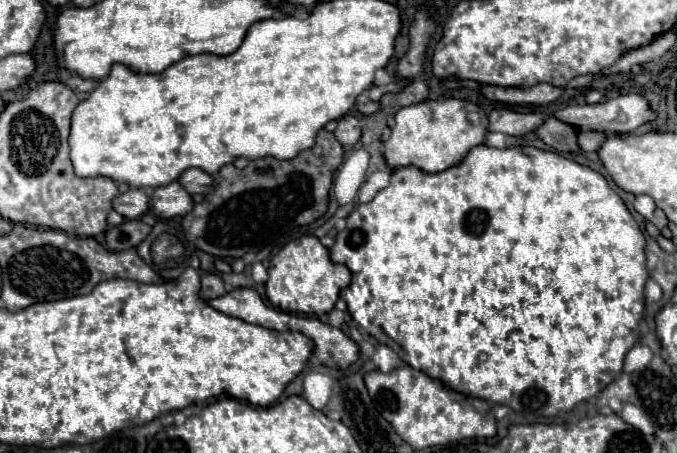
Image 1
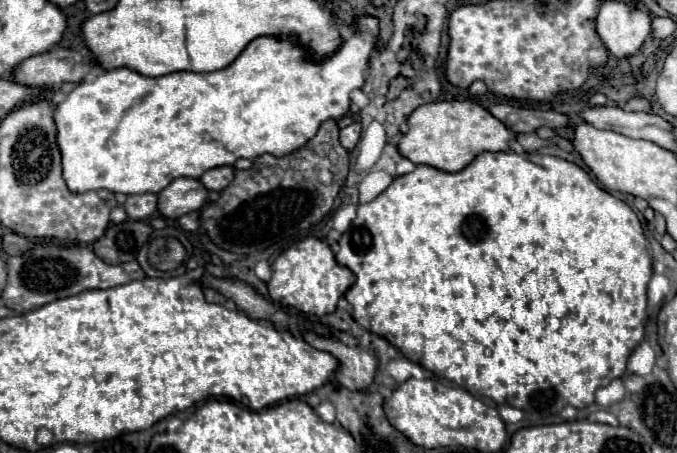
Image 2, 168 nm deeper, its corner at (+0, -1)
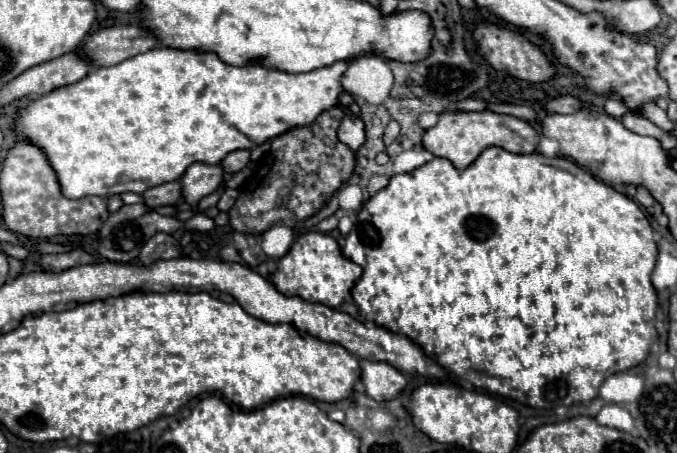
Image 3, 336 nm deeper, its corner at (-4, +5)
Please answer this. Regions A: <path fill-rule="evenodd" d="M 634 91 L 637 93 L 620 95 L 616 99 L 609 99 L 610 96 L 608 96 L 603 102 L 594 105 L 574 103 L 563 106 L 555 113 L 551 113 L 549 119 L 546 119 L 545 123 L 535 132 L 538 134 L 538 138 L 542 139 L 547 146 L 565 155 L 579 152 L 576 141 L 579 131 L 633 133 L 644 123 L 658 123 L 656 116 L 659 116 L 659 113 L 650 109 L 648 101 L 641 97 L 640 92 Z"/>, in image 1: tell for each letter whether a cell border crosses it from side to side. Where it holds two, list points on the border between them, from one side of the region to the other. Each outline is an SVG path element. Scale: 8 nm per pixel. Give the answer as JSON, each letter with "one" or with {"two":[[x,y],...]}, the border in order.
{"A":{"two":[[550,115],[575,126],[579,130]]}}

